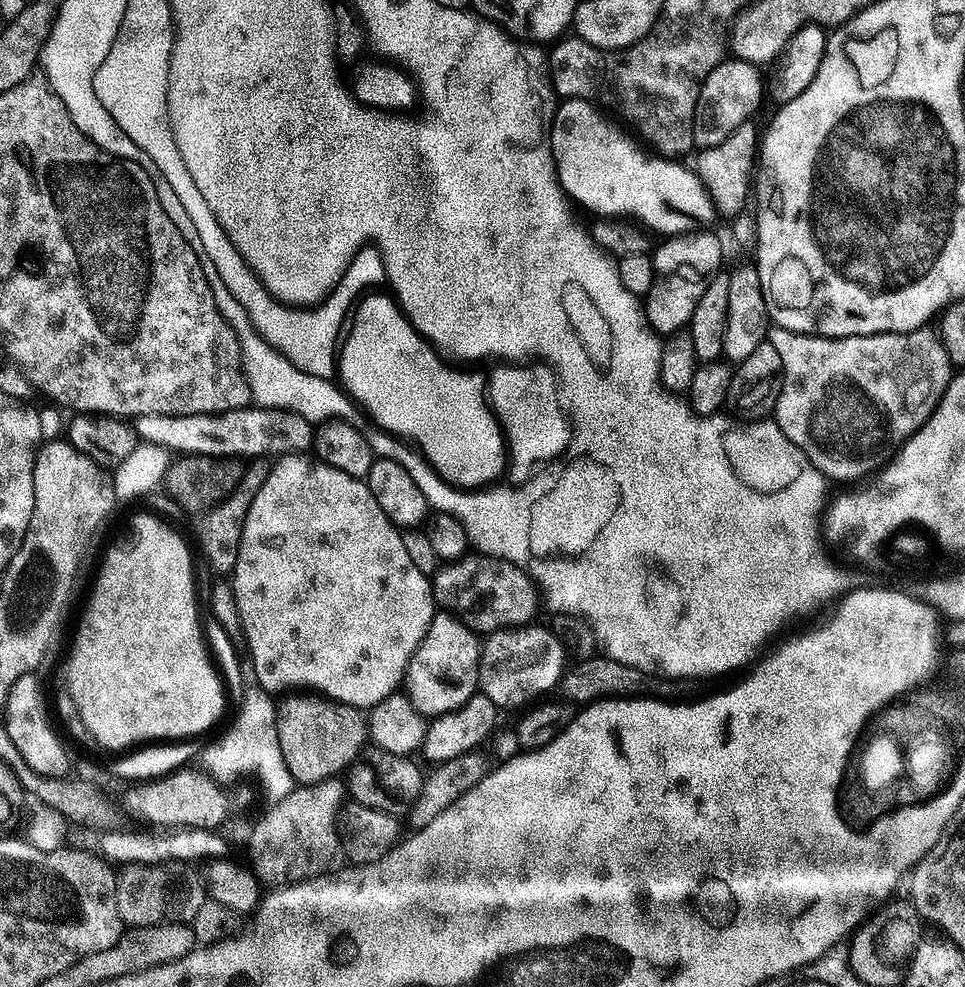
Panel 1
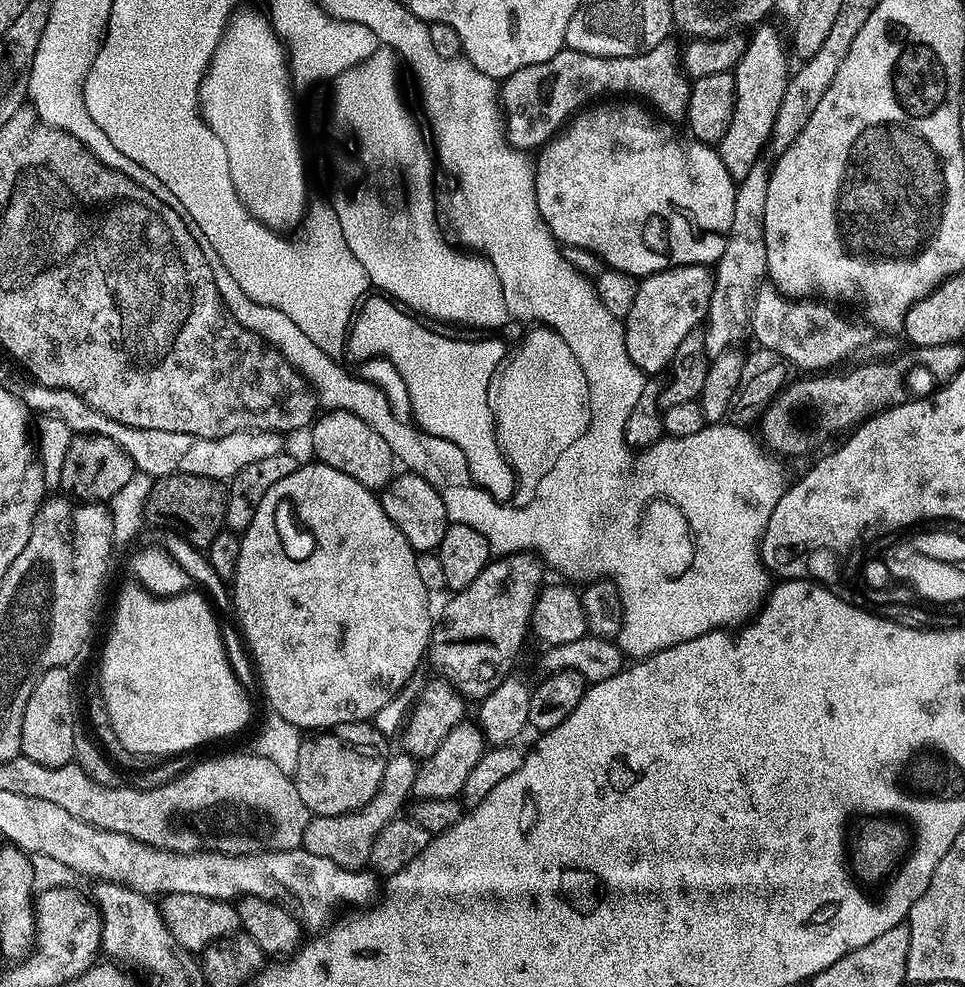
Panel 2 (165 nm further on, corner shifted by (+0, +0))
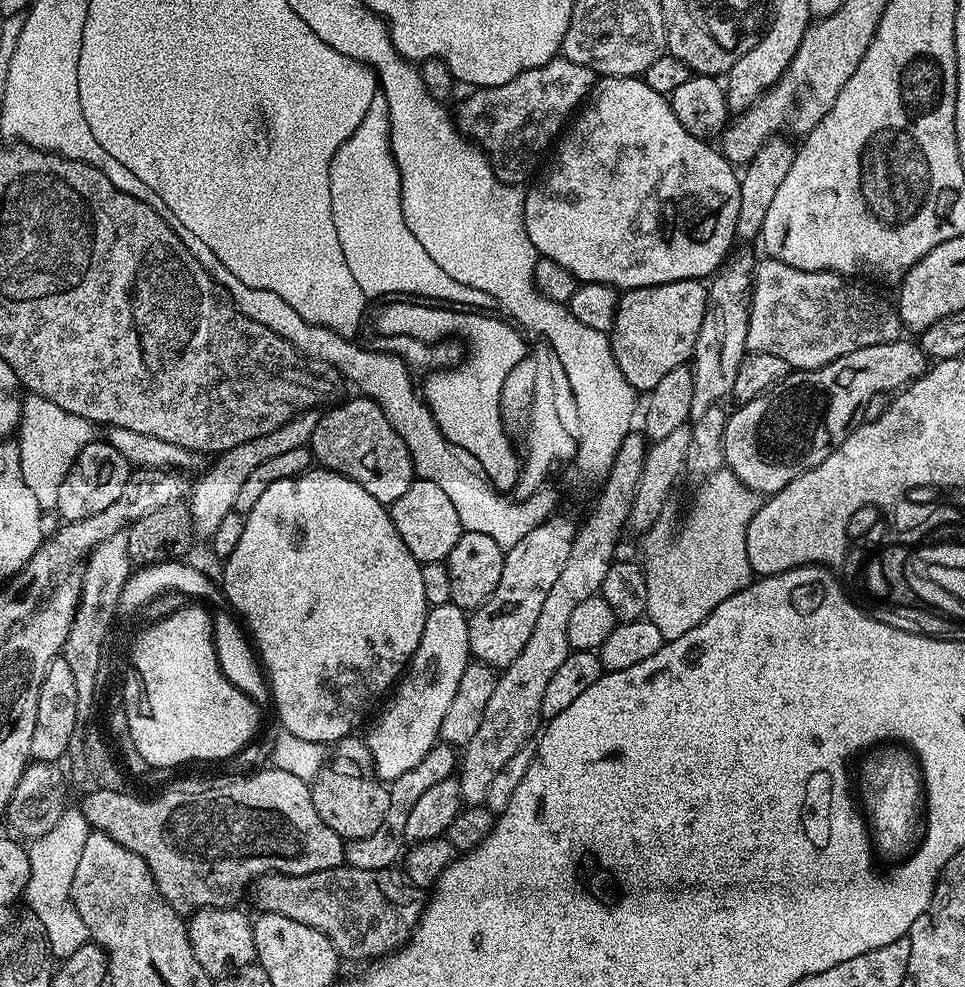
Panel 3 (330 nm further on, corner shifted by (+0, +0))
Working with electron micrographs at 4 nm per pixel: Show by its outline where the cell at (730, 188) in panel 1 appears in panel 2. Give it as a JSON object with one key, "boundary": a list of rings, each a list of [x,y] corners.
{"boundary":[[[764,22],[753,32],[756,33],[747,37],[746,50],[734,69],[736,105],[730,118],[730,126],[718,145],[720,161],[722,166],[726,166],[726,174],[730,174],[730,178],[737,182],[746,178],[746,174],[750,174],[755,164],[761,163],[763,156],[760,155],[763,154],[764,148],[766,152],[769,147],[774,118],[778,118],[778,106],[782,106],[782,94],[786,94],[790,75],[789,53],[775,30],[768,22]]]}

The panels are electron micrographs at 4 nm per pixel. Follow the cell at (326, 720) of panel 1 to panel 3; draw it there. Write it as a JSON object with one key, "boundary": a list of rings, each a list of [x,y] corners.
{"boundary":[[[367,746],[360,748],[354,763],[332,764],[325,761],[322,770],[311,781],[314,810],[318,810],[318,818],[335,830],[345,842],[366,838],[386,822],[386,814],[390,810],[390,788],[385,781],[376,775],[372,765],[372,755]]]}

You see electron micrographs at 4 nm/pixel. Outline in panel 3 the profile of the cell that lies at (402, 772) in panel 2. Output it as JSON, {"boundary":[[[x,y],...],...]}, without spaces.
{"boundary":[[[437,742],[428,751],[426,758],[422,758],[422,762],[418,762],[418,766],[414,766],[412,770],[406,770],[406,774],[391,781],[390,810],[386,814],[386,822],[382,822],[382,826],[378,826],[378,830],[374,830],[374,834],[370,834],[366,838],[347,841],[344,846],[344,864],[358,870],[382,870],[393,867],[402,856],[400,844],[402,845],[406,817],[409,816],[410,809],[414,807],[414,802],[418,802],[418,798],[422,798],[422,794],[426,794],[426,790],[430,790],[430,786],[438,786],[438,782],[449,779],[457,771],[457,768],[457,749],[451,744]]]}

